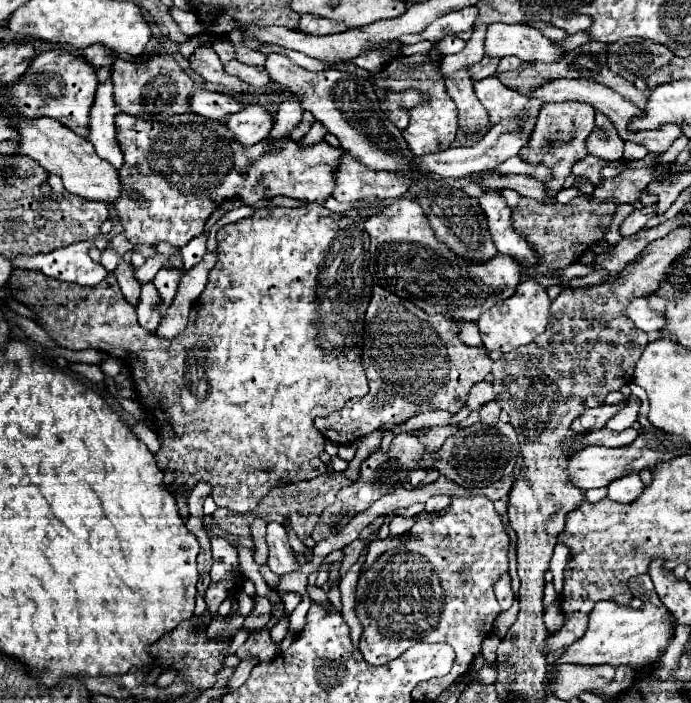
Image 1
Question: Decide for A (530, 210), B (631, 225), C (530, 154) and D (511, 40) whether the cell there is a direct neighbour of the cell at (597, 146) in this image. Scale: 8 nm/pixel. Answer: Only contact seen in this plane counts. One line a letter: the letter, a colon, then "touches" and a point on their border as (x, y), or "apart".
A: apart
B: apart
C: touches (590, 133)
D: apart

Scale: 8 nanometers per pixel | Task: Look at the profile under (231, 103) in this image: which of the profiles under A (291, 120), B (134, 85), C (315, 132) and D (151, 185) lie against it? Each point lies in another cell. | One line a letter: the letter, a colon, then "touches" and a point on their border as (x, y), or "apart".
A: apart
B: touches (189, 97)
C: apart
D: touches (207, 117)

